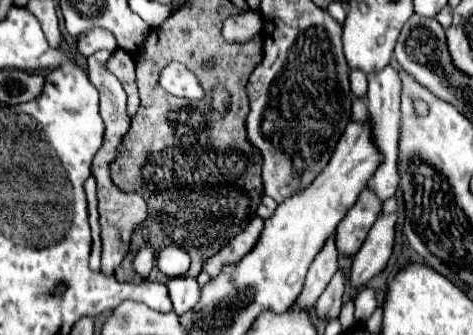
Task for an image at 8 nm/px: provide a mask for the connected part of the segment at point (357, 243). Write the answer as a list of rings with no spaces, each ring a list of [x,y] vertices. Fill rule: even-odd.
[[[367,189],[359,195],[357,203],[349,209],[343,221],[337,225],[335,241],[341,255],[355,255],[363,245],[371,225],[381,215],[383,201],[375,193],[367,193]]]

